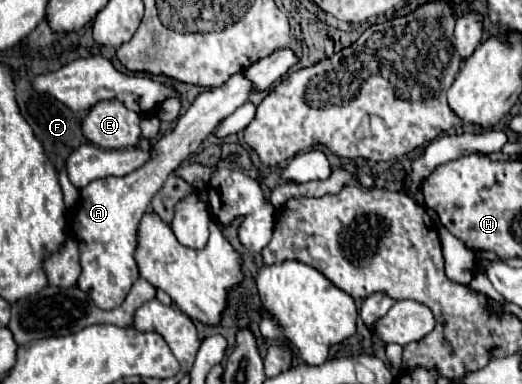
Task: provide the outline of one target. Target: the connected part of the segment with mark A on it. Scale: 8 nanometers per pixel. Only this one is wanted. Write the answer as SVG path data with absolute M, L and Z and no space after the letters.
M244 72L232 74L218 88L200 92L192 106L178 118L174 130L168 136L162 136L152 148L152 160L148 160L148 164L126 176L108 176L94 180L80 190L78 204L66 210L66 232L78 242L80 248L82 272L78 276L78 288L86 292L98 308L118 308L130 292L134 280L140 276L132 248L136 248L136 224L140 222L140 216L150 208L152 196L162 188L164 180L198 150L202 140L212 134L226 116L230 116L250 98L250 94L252 82Z

